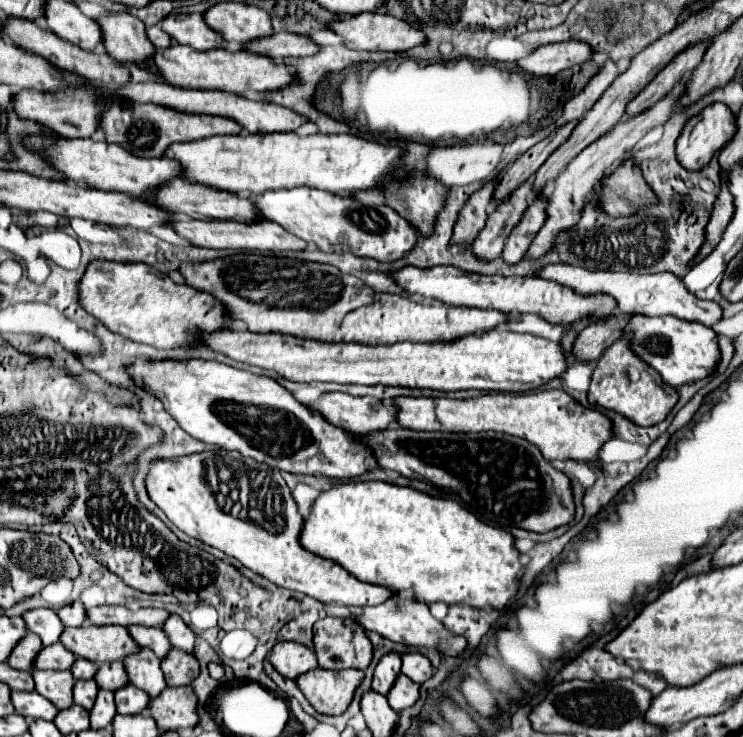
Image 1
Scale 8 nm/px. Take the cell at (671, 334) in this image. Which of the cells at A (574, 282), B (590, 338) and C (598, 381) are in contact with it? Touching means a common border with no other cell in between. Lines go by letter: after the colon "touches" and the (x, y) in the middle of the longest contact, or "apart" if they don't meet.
A: touches (674, 317)
B: touches (627, 324)
C: touches (648, 363)

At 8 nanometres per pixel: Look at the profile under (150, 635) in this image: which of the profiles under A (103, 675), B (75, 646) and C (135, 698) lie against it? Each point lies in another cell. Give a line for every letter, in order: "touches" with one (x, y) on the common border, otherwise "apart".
A: apart
B: touches (132, 637)
C: apart

